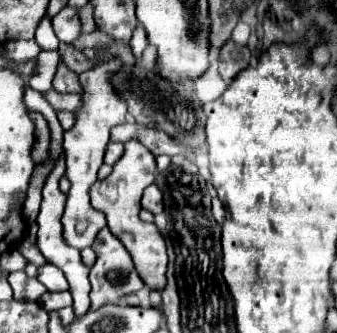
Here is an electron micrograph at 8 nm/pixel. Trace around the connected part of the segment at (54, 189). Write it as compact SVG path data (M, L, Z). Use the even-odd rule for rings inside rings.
M61 154L56 162L56 166L52 168L52 172L48 174L46 182L44 182L44 188L42 188L42 206L40 206L40 214L36 218L40 230L38 230L38 248L42 252L42 256L46 260L50 260L54 266L58 266L66 278L68 278L68 284L70 284L70 292L72 292L72 298L74 298L74 312L76 316L82 316L90 310L90 280L88 280L88 272L90 268L82 262L82 256L80 256L80 250L74 250L70 246L64 244L62 240L62 224L60 224L60 218L62 218L62 208L64 208L64 200L66 200L66 194L62 194L62 190L58 188L58 180L62 178L62 174L66 172L65 154Z

